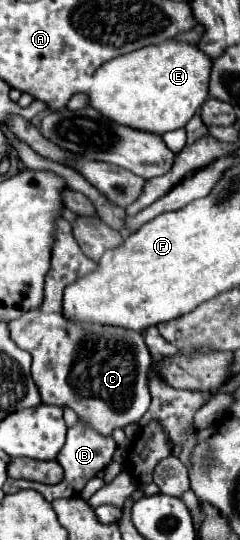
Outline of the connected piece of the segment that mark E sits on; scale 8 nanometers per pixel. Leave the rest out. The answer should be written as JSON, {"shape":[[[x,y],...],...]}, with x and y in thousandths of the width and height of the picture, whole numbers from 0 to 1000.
{"shape":[[[692,74],[633,89],[583,89],[425,119],[392,133],[367,196],[483,230],[675,252],[700,241],[767,237],[850,193],[875,122],[875,107],[800,81]]]}

